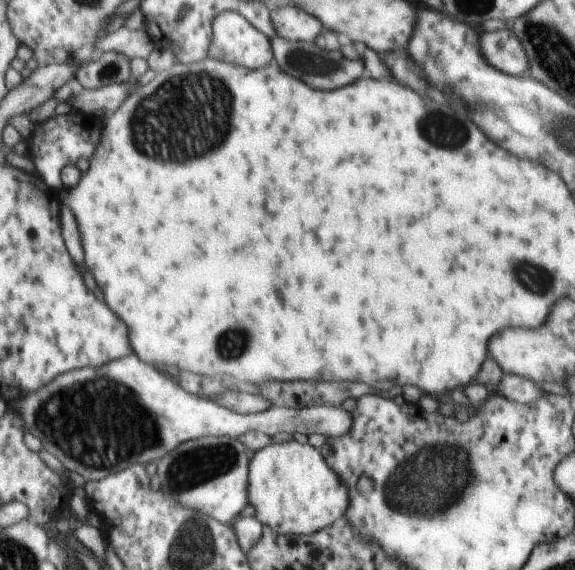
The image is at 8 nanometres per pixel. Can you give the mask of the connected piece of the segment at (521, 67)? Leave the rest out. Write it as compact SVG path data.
M511 29L480 31L479 49L483 59L497 71L521 76L528 70L528 57Z

